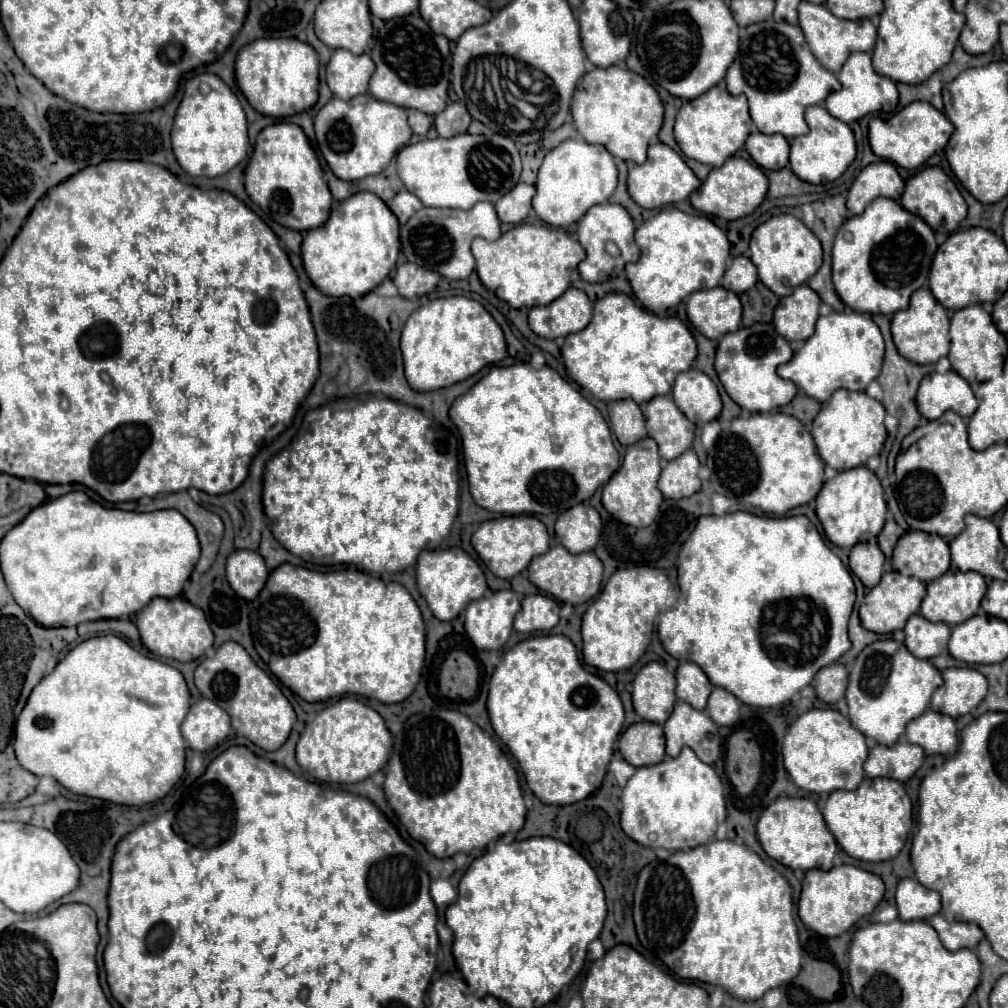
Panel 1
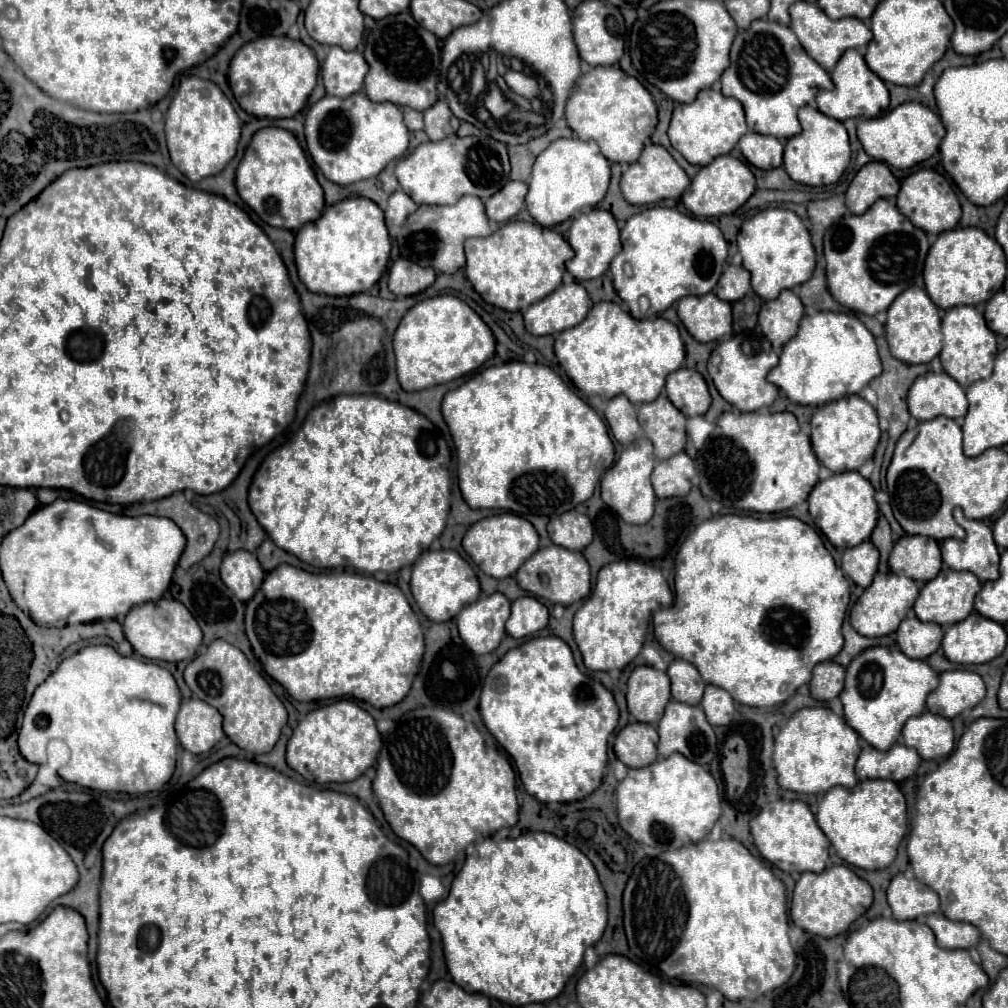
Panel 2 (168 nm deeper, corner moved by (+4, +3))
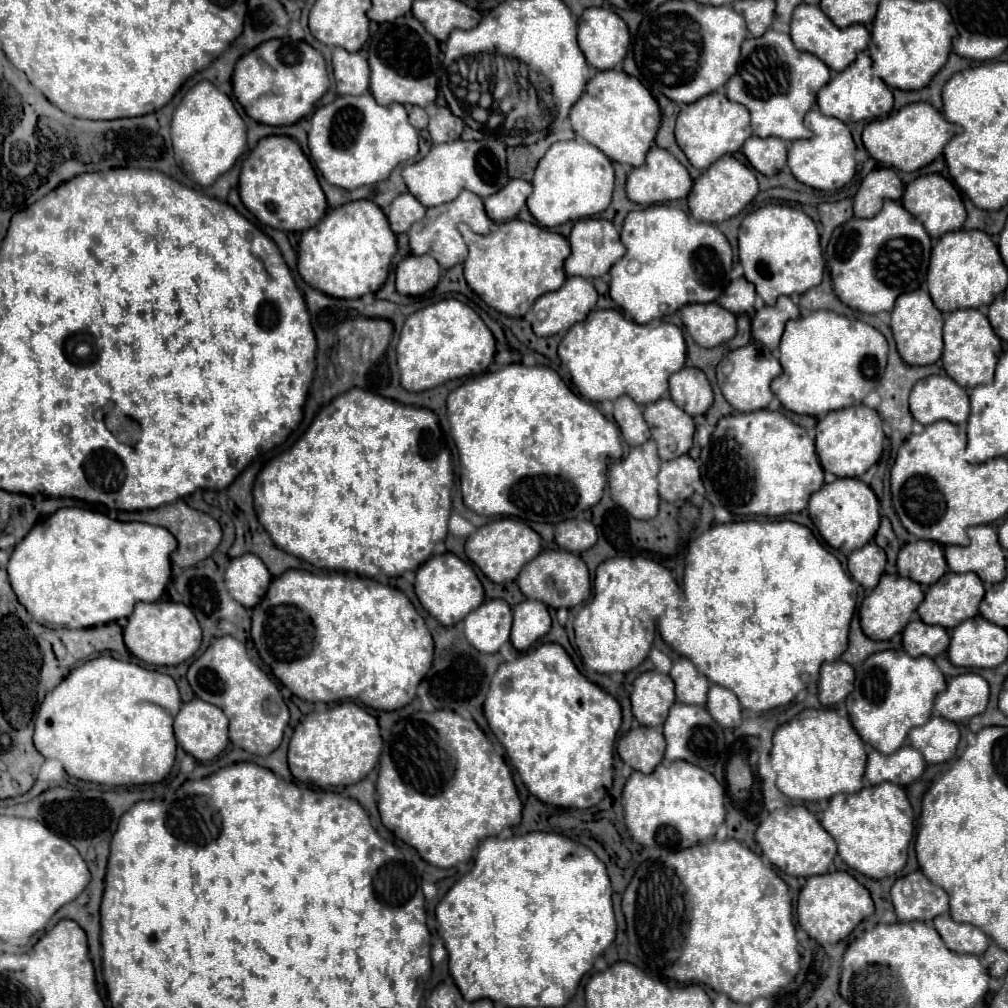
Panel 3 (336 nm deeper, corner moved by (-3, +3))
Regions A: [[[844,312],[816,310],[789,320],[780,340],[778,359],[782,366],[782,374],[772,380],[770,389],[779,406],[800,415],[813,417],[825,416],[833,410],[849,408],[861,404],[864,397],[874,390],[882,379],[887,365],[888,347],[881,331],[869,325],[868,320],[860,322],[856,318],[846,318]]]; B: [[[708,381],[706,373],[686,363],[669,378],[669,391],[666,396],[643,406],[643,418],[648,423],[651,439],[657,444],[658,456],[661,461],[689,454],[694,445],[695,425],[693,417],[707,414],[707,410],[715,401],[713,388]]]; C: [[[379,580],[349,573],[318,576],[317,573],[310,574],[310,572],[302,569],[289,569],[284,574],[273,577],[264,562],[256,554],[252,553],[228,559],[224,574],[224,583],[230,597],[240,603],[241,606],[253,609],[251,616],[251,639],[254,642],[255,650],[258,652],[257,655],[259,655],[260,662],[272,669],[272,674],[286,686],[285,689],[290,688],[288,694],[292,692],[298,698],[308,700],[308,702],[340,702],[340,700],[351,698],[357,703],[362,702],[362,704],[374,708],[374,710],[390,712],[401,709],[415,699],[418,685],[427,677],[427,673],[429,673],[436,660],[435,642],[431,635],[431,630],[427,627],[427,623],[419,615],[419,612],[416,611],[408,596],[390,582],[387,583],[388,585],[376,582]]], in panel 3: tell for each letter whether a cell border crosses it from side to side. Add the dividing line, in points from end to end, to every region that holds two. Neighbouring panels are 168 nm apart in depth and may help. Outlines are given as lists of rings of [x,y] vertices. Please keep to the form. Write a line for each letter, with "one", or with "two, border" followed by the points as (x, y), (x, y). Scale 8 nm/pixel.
A: one
B: two, border (666, 395), (679, 407), (692, 417)
C: two, border (273, 577), (266, 593), (253, 609)

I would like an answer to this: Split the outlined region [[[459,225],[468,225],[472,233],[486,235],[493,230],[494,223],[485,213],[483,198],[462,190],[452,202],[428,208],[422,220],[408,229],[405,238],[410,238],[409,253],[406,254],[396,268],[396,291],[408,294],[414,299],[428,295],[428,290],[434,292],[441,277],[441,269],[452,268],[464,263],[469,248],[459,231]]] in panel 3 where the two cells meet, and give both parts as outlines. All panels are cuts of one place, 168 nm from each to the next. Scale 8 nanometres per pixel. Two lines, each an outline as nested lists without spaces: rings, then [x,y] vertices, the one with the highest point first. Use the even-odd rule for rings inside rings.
[[[466,189],[462,190],[452,202],[428,208],[424,218],[408,229],[405,238],[410,238],[412,250],[409,250],[409,254],[429,254],[436,259],[441,269],[452,268],[454,265],[464,263],[469,248],[459,231],[459,225],[468,225],[472,233],[482,235],[489,234],[494,226],[493,221],[490,221],[485,213],[483,198]]]
[[[406,254],[396,268],[396,291],[408,294],[414,299],[428,295],[428,290],[434,292],[441,277],[441,266],[429,254]]]

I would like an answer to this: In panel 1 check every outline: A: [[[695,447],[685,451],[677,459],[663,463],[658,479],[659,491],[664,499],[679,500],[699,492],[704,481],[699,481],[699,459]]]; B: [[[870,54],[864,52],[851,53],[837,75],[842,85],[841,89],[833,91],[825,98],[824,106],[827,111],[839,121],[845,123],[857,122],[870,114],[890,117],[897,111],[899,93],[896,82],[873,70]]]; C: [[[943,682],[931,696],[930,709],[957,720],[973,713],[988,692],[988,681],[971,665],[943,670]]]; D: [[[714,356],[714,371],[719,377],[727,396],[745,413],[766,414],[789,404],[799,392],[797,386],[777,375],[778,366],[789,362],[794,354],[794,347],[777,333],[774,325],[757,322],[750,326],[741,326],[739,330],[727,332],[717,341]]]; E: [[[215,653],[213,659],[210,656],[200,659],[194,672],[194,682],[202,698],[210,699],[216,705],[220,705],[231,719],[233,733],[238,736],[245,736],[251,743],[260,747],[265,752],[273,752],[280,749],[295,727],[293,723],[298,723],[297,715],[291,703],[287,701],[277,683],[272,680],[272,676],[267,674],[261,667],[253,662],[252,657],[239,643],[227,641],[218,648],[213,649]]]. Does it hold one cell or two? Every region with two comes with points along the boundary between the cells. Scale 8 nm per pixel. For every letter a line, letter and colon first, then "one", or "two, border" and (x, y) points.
A: one
B: one
C: one
D: one
E: one

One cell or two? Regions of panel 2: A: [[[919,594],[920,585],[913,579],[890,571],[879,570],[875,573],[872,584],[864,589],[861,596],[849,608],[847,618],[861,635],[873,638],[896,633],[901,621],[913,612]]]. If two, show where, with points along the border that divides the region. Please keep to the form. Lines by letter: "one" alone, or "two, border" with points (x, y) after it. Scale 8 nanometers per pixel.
A: one

